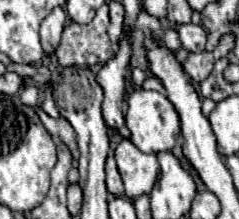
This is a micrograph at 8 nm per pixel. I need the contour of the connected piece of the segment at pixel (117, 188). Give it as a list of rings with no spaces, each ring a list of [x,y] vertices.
[[[113,152],[107,156],[107,190],[115,196],[123,196],[123,182],[121,182],[121,176],[117,172],[117,166],[115,166],[115,158],[113,158]]]

